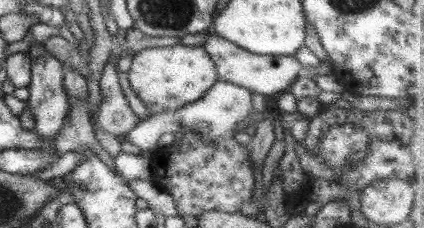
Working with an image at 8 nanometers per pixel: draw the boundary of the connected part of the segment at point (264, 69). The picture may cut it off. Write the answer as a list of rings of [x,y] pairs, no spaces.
[[[212,31],[206,34],[206,40],[202,44],[208,57],[212,59],[218,81],[229,82],[235,86],[240,86],[250,93],[259,95],[272,95],[286,90],[293,82],[303,74],[304,66],[298,63],[294,56],[266,56],[252,54],[236,46],[232,41],[224,40],[221,36]]]

